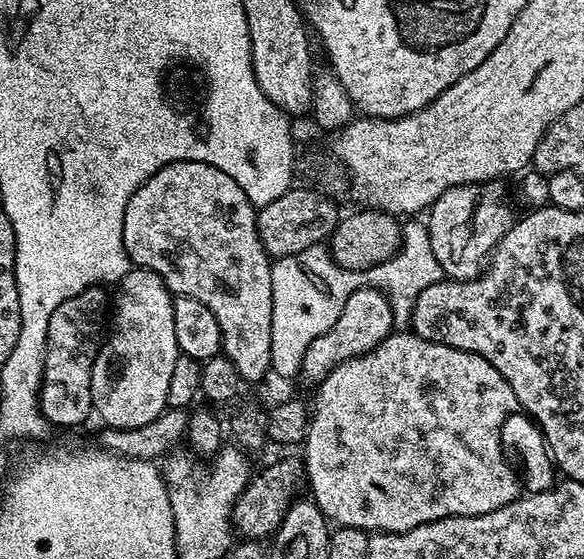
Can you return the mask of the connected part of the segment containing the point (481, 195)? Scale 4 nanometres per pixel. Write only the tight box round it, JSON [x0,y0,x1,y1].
[426,180,514,279]

